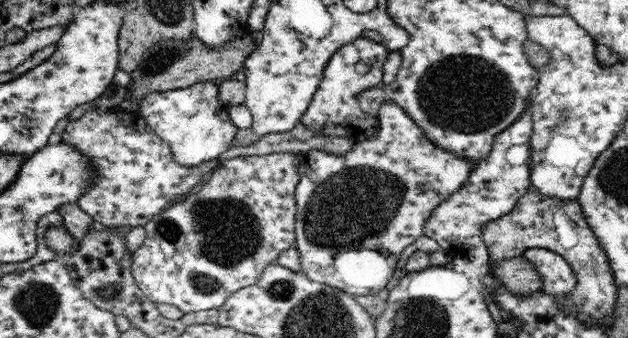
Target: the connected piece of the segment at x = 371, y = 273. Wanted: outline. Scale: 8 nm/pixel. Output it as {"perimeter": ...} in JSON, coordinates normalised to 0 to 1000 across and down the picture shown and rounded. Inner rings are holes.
{"perimeter":[[[623,296],[605,308],[602,358],[604,396],[597,408],[564,423],[548,462],[510,444],[479,453],[481,479],[475,497],[478,544],[471,550],[470,571],[468,728],[478,754],[479,799],[500,834],[532,846],[567,876],[599,870],[615,846],[643,734],[675,695],[675,657],[685,645],[688,621],[734,562],[758,491],[726,462],[725,450],[688,426],[654,343]]]}

